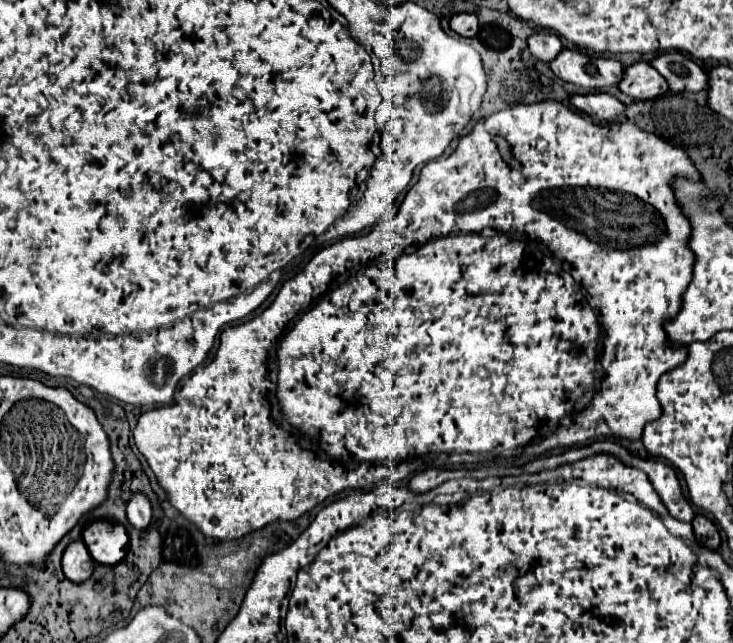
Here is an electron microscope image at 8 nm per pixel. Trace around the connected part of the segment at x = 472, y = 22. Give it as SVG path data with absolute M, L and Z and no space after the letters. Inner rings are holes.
M458 13L450 19L450 27L462 37L474 37L478 33L478 19L472 13Z

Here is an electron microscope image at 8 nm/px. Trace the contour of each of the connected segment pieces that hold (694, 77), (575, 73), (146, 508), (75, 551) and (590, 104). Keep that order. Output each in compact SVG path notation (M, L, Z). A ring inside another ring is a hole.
M662 53L652 59L652 67L668 81L674 93L698 93L708 85L708 75L684 53Z
M564 47L562 53L550 63L550 69L562 81L574 83L588 91L604 91L618 85L624 77L624 67L620 61L594 57L568 47Z
M138 493L128 501L128 521L138 531L144 531L150 525L152 509L150 509L150 503L144 495Z
M82 541L68 545L68 549L62 555L62 571L66 579L70 579L72 583L88 581L94 573L94 567L96 567L96 561L90 557Z
M588 93L588 95L572 95L570 97L572 105L578 111L588 113L596 121L612 121L620 117L626 107L612 95L608 93Z

